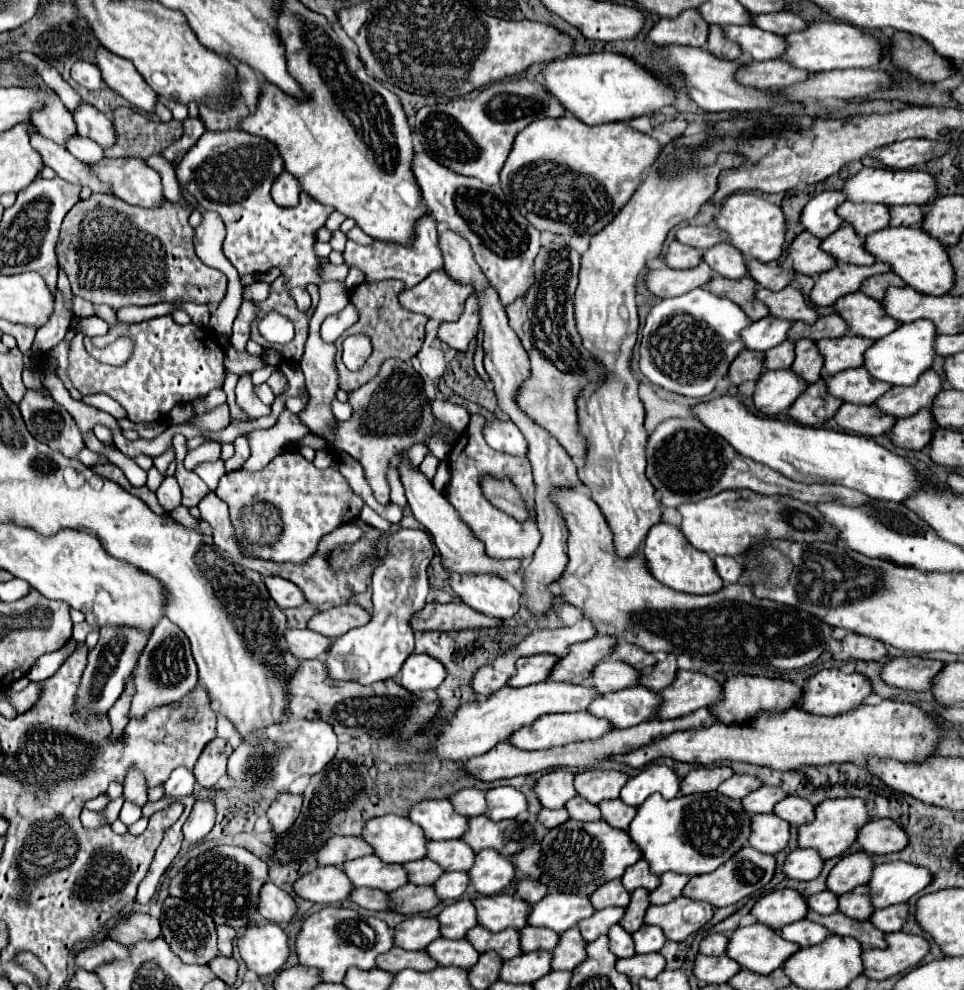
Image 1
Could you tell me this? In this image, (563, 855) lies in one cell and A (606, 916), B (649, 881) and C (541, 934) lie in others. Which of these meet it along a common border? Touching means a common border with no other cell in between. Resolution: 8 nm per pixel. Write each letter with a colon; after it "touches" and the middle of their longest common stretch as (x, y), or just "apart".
A: apart
B: touches (628, 866)
C: apart

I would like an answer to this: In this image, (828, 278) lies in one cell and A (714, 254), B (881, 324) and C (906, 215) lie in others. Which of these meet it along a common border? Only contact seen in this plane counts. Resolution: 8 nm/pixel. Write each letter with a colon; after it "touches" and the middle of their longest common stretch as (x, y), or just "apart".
A: apart
B: touches (845, 295)
C: apart

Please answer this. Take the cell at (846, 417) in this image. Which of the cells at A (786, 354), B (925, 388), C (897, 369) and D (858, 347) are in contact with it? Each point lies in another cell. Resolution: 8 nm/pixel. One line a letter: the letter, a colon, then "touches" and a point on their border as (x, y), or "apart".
A: apart
B: touches (884, 413)
C: apart
D: apart

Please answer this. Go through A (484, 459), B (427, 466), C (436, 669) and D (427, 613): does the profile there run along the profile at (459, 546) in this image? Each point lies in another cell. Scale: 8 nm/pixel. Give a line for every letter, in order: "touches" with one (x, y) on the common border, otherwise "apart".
A: touches (476, 535)
B: touches (424, 474)
C: apart
D: apart

